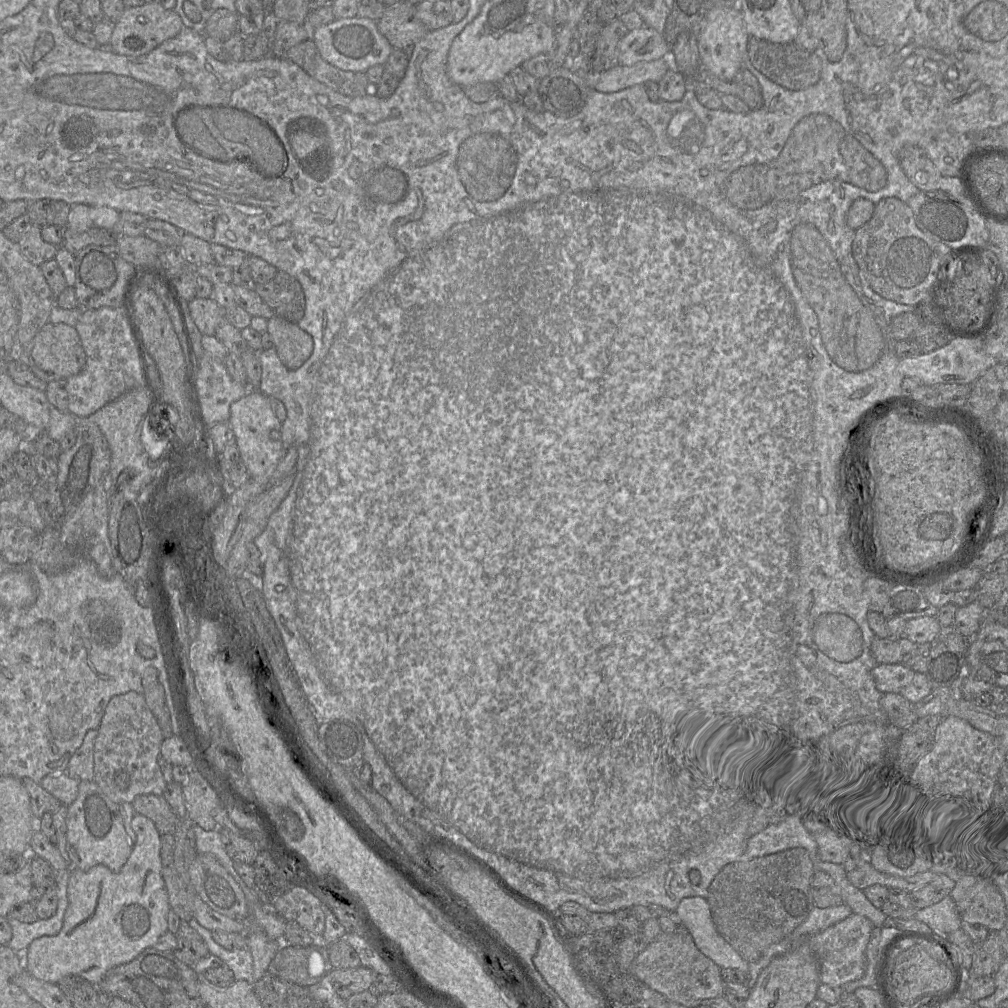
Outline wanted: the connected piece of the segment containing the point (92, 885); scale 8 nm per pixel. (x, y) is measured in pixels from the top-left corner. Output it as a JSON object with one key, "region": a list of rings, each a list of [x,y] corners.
{"region":[[[141,814],[133,816],[131,826],[135,843],[119,872],[113,872],[102,864],[88,870],[71,869],[67,887],[68,906],[60,932],[34,939],[22,954],[24,969],[34,977],[57,984],[65,976],[79,976],[98,985],[112,968],[128,963],[146,948],[154,947],[159,936],[168,931],[170,905],[161,873],[160,834],[153,821]]]}

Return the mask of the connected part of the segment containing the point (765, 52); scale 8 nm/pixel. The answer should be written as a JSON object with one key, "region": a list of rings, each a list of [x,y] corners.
{"region":[[[750,36],[747,53],[752,65],[759,72],[786,89],[803,90],[816,84],[820,79],[822,68],[820,57],[815,52],[799,49],[794,42],[771,43]]]}

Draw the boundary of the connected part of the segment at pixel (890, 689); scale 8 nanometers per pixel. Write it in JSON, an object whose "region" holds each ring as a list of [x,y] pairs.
{"region":[[[903,663],[877,664],[871,671],[876,689],[882,694],[899,693],[910,684],[915,672]]]}

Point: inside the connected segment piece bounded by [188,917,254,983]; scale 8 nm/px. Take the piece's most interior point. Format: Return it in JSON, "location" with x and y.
{"location":[240,961]}

